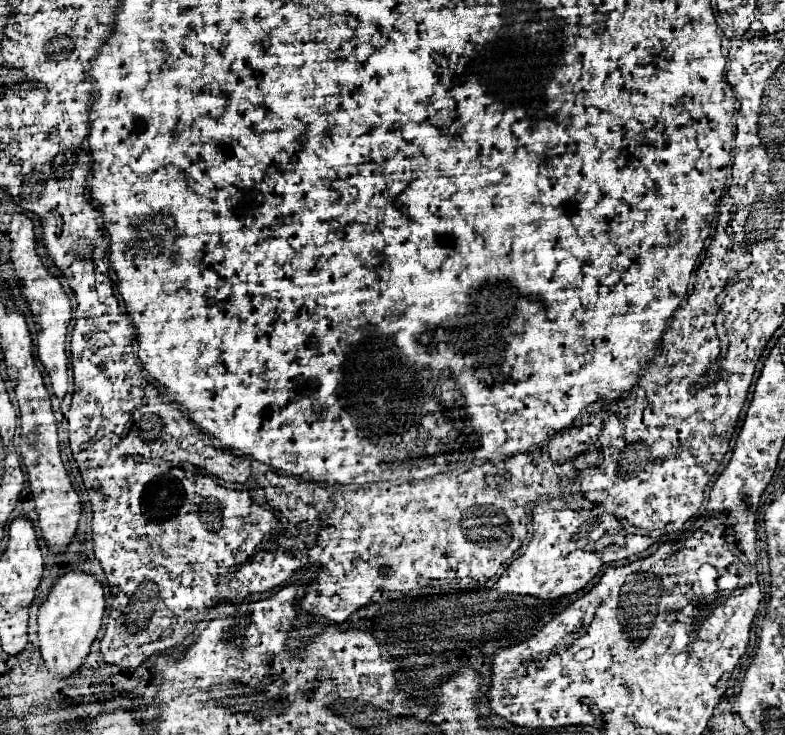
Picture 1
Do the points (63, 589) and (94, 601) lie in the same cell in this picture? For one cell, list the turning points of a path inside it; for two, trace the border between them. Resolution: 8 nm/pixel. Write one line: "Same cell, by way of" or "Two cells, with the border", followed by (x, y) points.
Same cell, by way of (82, 598)

